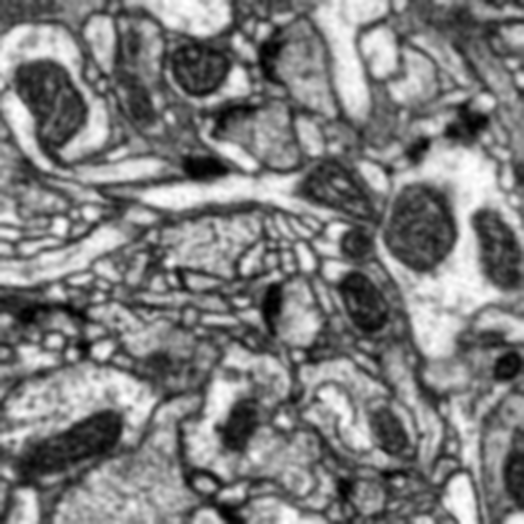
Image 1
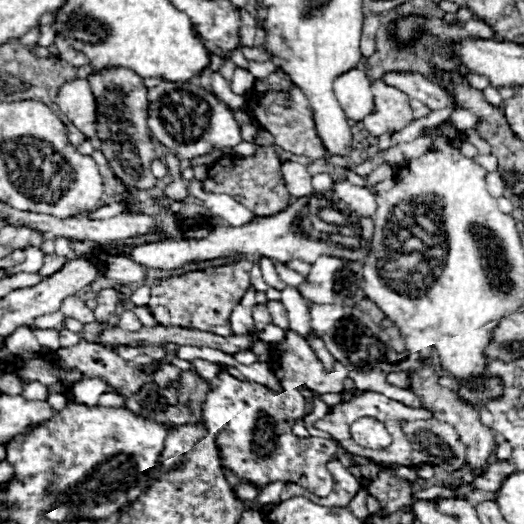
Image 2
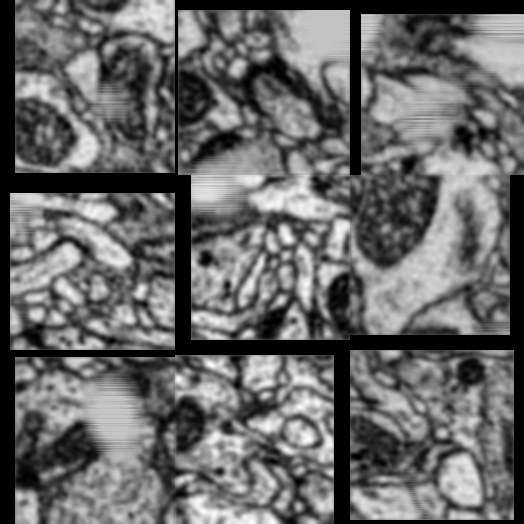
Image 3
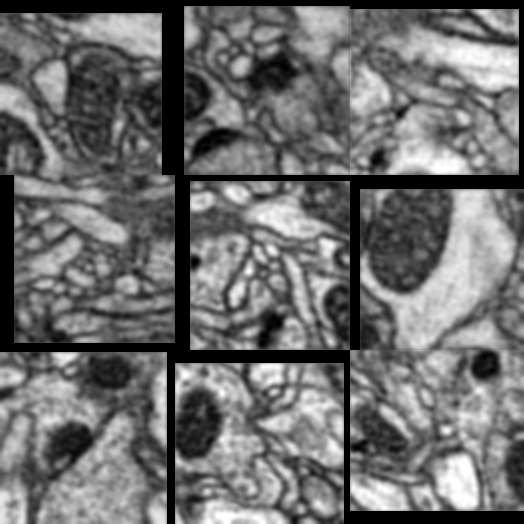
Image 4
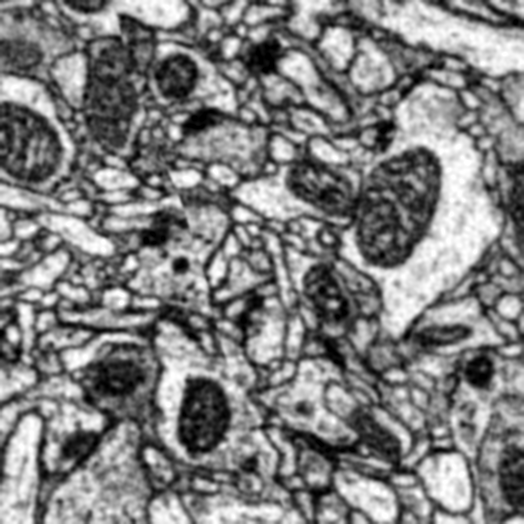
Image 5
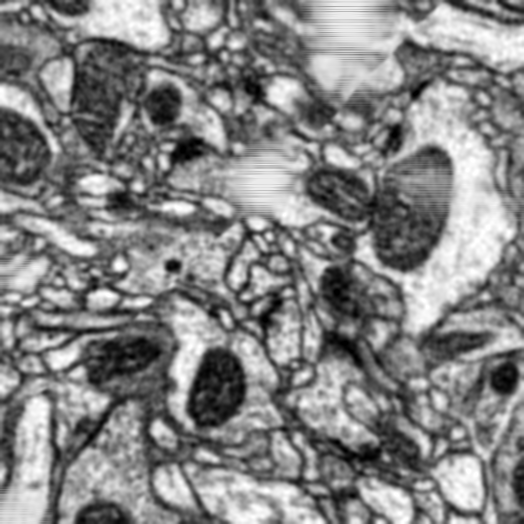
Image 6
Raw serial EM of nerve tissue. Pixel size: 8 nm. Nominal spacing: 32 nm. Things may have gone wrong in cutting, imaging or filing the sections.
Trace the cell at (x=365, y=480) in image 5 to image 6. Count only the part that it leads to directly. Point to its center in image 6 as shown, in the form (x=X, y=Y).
(x=397, y=506)

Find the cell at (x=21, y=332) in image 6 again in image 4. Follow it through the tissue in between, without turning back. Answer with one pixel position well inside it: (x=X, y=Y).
(x=64, y=304)

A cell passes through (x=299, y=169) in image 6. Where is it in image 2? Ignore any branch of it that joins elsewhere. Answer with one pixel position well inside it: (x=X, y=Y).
(x=297, y=179)

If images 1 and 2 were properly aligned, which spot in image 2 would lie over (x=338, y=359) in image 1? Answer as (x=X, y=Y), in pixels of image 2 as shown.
(x=369, y=396)

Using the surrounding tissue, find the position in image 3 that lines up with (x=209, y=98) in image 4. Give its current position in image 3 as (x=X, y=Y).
(x=209, y=101)

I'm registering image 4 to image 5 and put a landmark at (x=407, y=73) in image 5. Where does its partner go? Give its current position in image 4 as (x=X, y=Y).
(x=403, y=93)

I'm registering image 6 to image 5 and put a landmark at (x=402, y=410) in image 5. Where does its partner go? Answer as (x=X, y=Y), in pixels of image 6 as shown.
(x=422, y=415)

